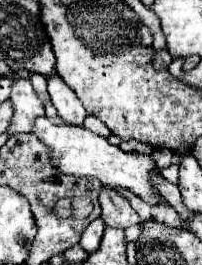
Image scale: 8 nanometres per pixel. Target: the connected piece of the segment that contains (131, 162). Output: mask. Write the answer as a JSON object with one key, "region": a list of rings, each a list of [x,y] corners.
{"region":[[[46,116],[36,120],[32,132],[52,150],[54,154],[52,162],[58,166],[60,172],[80,176],[80,178],[98,178],[102,184],[108,184],[110,188],[124,188],[134,192],[134,196],[142,198],[148,204],[164,202],[164,196],[160,196],[160,192],[154,188],[152,182],[152,174],[160,176],[160,170],[152,160],[152,156],[138,154],[138,152],[122,152],[106,138],[84,130],[82,126],[56,126]]]}

